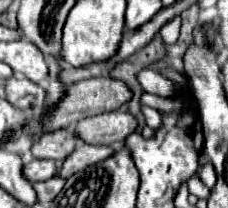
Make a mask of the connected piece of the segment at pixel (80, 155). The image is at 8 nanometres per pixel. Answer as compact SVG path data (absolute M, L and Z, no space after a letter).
M78 143L78 147L72 151L72 155L66 157L66 161L58 167L58 175L62 179L68 179L70 175L84 171L86 167L108 159L114 153L112 147L102 147L102 145L86 145L86 143Z

